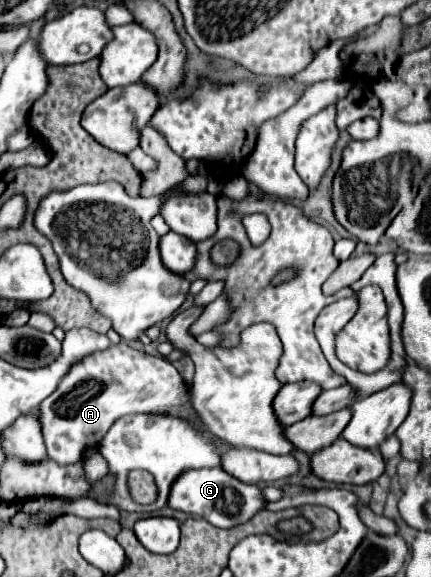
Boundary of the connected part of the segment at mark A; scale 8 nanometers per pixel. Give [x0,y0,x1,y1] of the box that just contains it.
[38,342,188,464]

